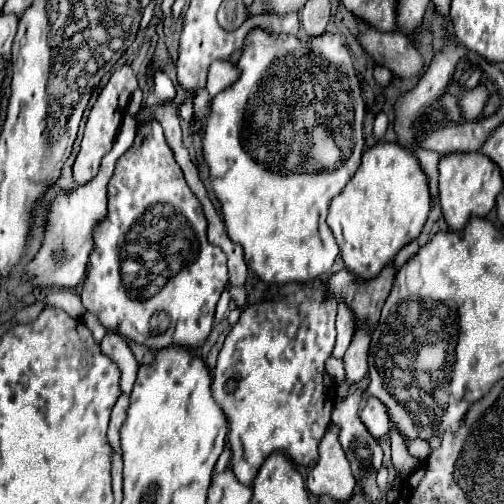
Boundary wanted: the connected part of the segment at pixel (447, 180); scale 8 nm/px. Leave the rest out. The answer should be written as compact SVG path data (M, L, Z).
M453 152L439 160L439 202L451 230L463 230L471 216L487 216L503 190L501 170L481 152Z

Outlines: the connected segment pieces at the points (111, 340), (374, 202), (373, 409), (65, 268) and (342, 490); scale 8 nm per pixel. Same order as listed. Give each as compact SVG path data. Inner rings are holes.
M107 332L101 342L101 352L121 368L121 390L123 394L129 394L137 378L137 362L123 336L119 336L117 332Z
M377 142L363 152L361 166L349 184L333 198L329 206L327 224L337 236L337 222L343 232L341 258L357 278L375 278L385 264L389 264L395 254L415 240L429 216L431 194L425 172L421 170L417 158L407 146L393 142Z
M369 398L367 404L361 410L361 420L367 426L367 430L373 434L373 438L381 438L389 432L391 428L391 420L389 420L389 412L385 410L385 404L377 398Z
M125 114L119 134L113 142L111 152L103 158L103 164L99 168L99 174L83 184L83 186L75 186L71 190L61 190L53 200L51 200L51 210L49 210L49 218L47 218L47 236L43 240L41 250L37 252L37 256L27 264L25 268L25 276L27 282L39 290L47 290L47 288L77 288L85 282L85 274L87 274L87 266L89 266L89 256L93 252L93 234L95 234L95 226L99 222L103 222L103 218L107 216L107 182L113 174L113 168L117 164L117 160L129 150L129 146L133 144L135 138L135 118L131 114Z
M333 422L319 442L319 460L307 476L307 488L315 496L329 494L337 502L347 502L353 494L355 478L339 444L339 426Z

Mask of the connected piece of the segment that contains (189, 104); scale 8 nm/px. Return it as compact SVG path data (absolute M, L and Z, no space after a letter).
M187 95L186 98L180 103L178 107L179 116L185 121L190 121L194 115L194 97L193 95Z

